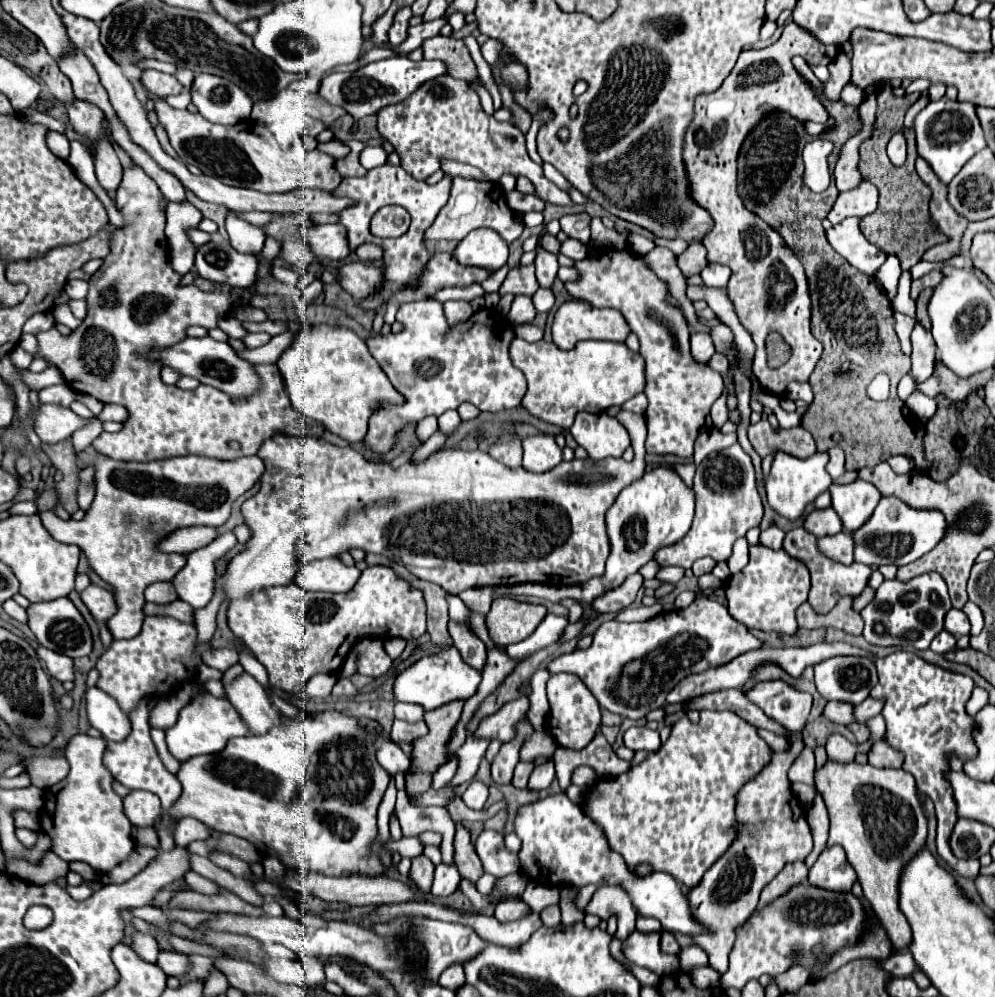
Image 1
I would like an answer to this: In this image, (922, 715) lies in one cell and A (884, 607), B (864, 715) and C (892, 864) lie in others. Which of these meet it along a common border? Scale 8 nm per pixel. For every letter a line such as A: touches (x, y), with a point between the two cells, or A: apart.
A: touches (905, 650)
B: touches (878, 698)
C: touches (912, 776)

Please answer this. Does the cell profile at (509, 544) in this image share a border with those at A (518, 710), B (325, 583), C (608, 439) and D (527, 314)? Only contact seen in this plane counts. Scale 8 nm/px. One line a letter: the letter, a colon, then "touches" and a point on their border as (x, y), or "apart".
A: apart
B: touches (310, 561)
C: touches (625, 429)
D: apart

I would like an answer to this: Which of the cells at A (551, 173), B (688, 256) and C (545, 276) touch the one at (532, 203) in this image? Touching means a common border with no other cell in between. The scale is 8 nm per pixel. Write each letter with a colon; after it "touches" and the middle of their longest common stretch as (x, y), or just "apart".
A: apart
B: apart
C: apart

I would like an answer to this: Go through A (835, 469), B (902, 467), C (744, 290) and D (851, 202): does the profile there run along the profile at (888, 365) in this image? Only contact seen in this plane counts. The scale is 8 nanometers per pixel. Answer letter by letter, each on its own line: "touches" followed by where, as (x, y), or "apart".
A: touches (843, 453)
B: touches (903, 455)
C: touches (778, 231)
D: touches (832, 205)

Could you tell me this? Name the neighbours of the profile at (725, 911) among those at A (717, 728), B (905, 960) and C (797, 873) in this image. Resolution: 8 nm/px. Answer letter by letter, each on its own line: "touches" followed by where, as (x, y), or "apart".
A: touches (736, 820)
B: apart
C: touches (774, 877)

